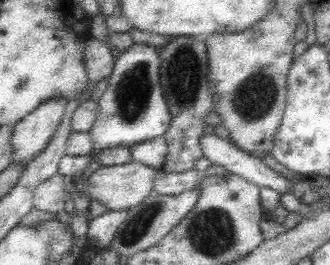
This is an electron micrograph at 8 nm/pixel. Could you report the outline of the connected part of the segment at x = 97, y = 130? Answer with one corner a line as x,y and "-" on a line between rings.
146,43
132,44
116,59
109,85
98,101
98,117
88,131
92,136
92,152
99,154
106,147
131,149
145,139
163,135
170,116
158,81
158,62
156,47

